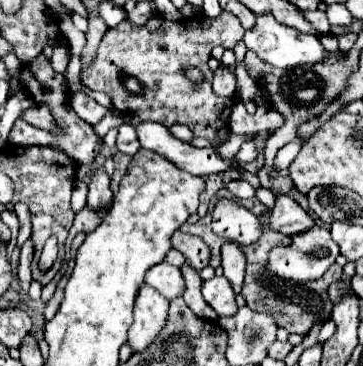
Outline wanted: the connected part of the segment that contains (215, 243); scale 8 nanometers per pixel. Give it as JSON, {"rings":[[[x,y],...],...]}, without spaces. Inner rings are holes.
{"rings":[[[211,203],[211,207],[209,207],[209,211],[207,211],[207,215],[203,217],[203,219],[199,219],[195,225],[191,225],[191,223],[185,223],[181,229],[185,231],[185,233],[191,233],[191,235],[199,235],[211,249],[219,249],[221,245],[223,245],[223,239],[219,239],[213,231],[211,231],[211,211],[213,211],[213,203]]]}

